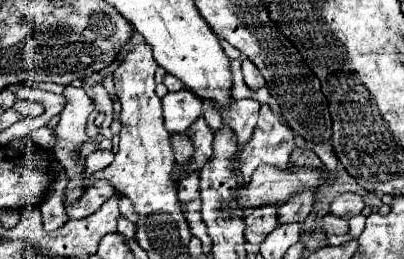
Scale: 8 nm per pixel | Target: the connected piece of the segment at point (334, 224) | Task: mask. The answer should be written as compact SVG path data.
M335 215L321 217L319 225L321 225L321 229L327 235L343 235L343 233L349 231L349 221L347 219L341 219L341 217L335 217Z

